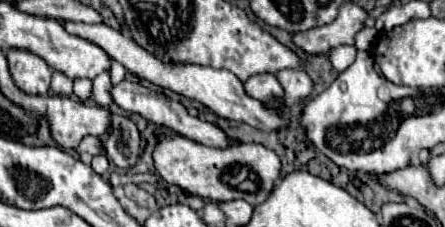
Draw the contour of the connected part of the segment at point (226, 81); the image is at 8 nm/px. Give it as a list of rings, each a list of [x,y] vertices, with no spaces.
[[[66,21],[64,23],[64,29],[70,33],[70,35],[76,35],[76,37],[82,37],[90,43],[96,43],[100,45],[112,59],[116,59],[118,63],[122,63],[128,71],[136,73],[138,77],[162,87],[162,89],[170,89],[178,95],[184,95],[188,99],[194,99],[202,105],[206,105],[208,109],[212,109],[216,115],[224,117],[224,119],[230,119],[230,121],[244,121],[256,129],[262,129],[262,131],[274,131],[274,129],[280,129],[284,127],[288,121],[284,117],[286,109],[282,111],[270,111],[266,109],[260,101],[248,97],[244,93],[244,85],[242,81],[230,73],[228,69],[214,69],[214,67],[204,67],[204,65],[194,65],[194,63],[164,63],[160,61],[156,55],[148,53],[144,47],[140,47],[132,37],[126,37],[122,31],[118,29],[112,29],[104,23],[100,25],[86,25],[86,23],[74,23],[74,21]]]

